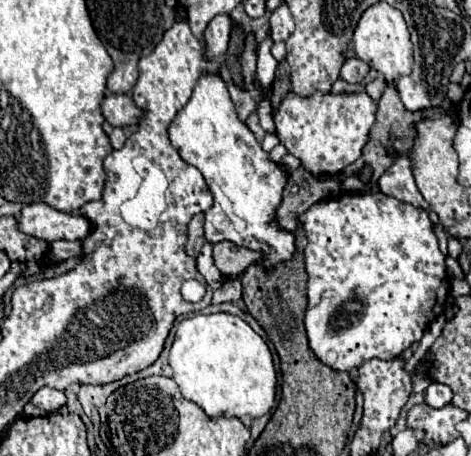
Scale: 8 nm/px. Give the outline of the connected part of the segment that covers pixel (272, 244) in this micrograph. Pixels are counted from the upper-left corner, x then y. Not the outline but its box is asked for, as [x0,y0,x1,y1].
[169,73,293,263]

